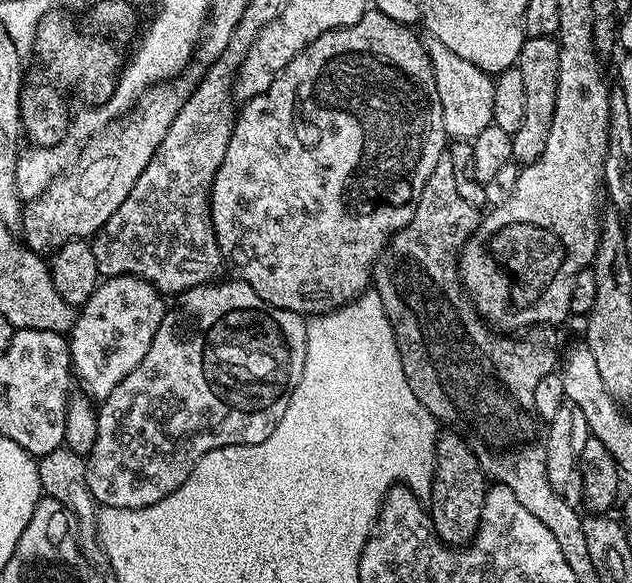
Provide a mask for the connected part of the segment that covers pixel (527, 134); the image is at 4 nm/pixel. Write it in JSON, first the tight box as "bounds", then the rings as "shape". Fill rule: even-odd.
{"bounds":[512,37,560,167],"shape":[[[526,37],[521,54],[517,57],[515,68],[523,71],[523,84],[527,94],[527,108],[523,114],[523,123],[519,123],[519,131],[512,134],[512,160],[518,166],[524,167],[535,163],[543,155],[543,147],[547,147],[551,119],[555,115],[560,50],[560,44],[553,37]]]}

